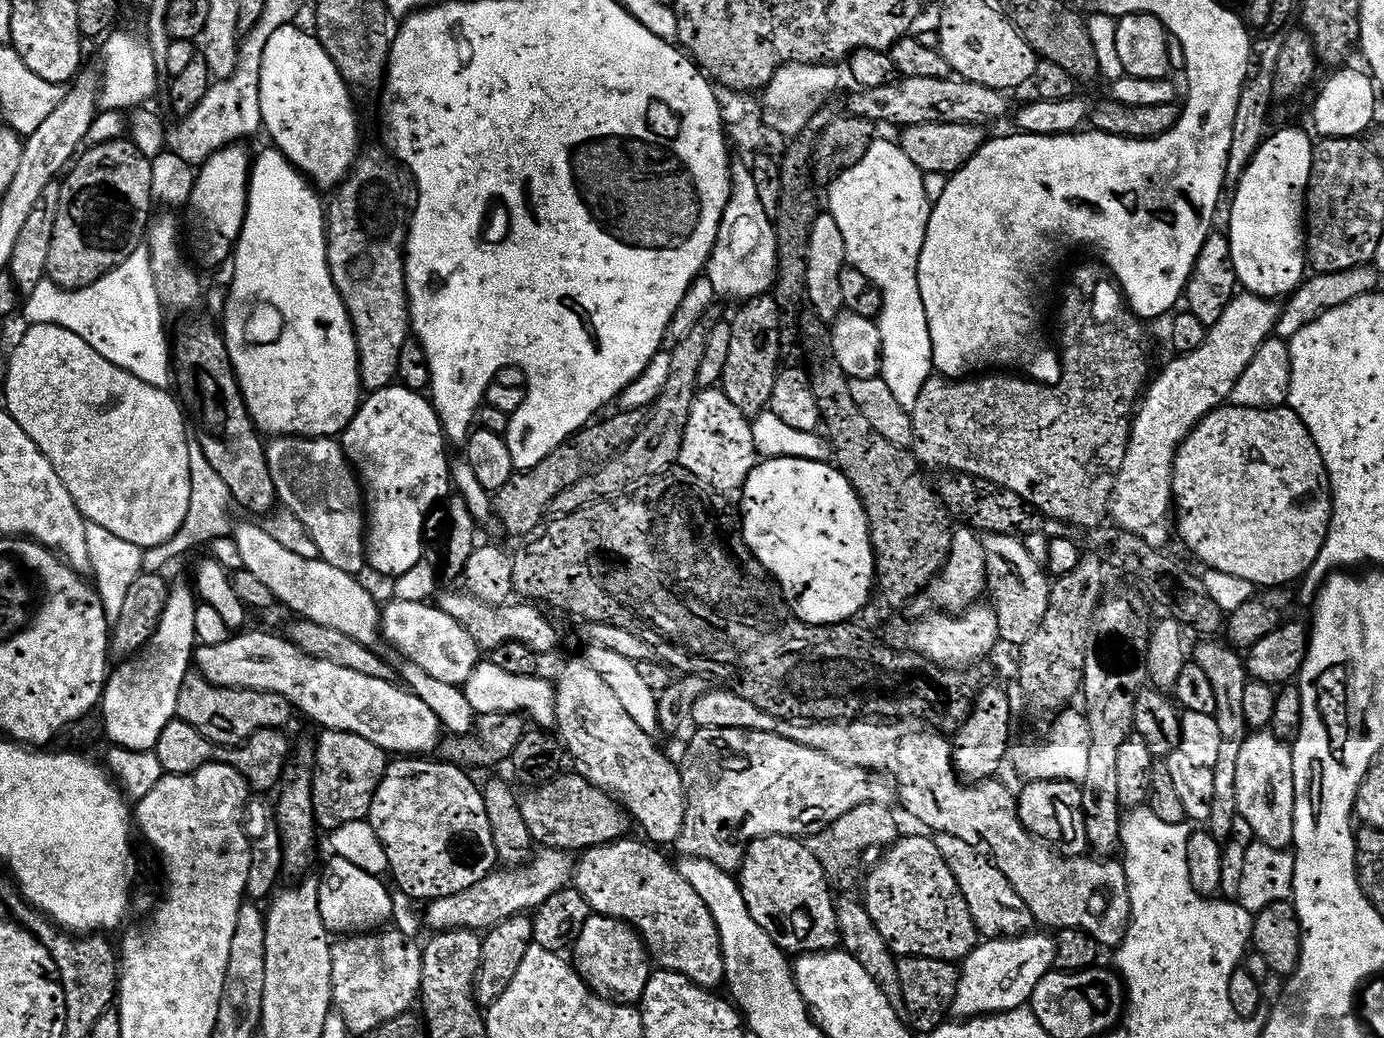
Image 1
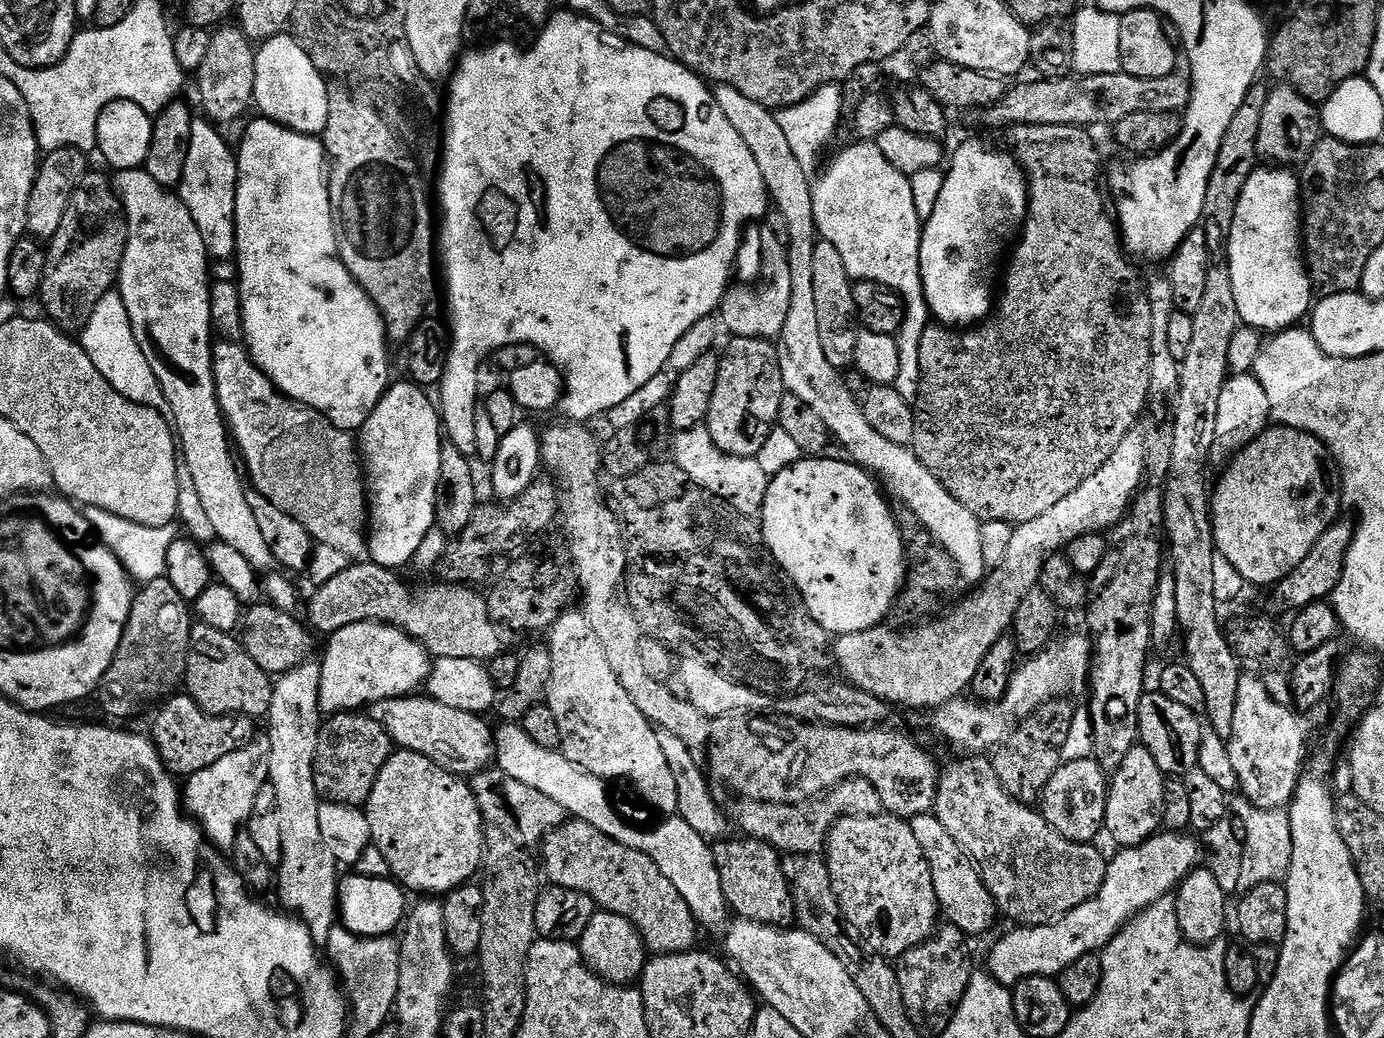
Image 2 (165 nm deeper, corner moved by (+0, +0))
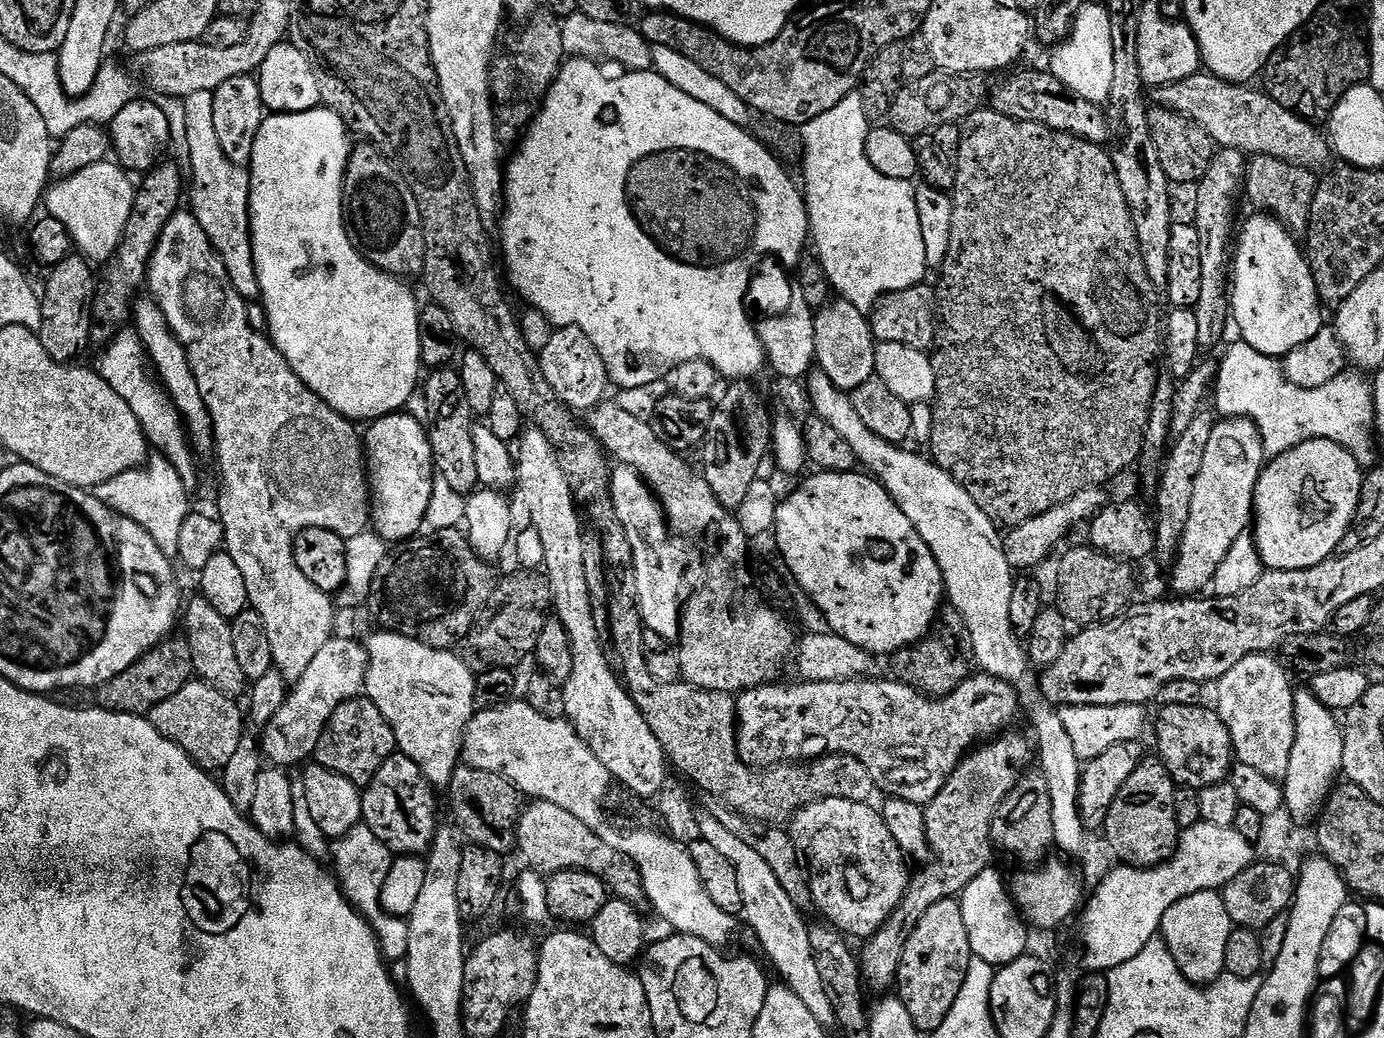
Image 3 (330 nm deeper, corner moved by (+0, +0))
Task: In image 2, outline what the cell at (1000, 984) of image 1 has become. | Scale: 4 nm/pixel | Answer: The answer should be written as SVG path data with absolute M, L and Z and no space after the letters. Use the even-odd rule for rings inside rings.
M1164 830L1136 848L1120 848L1117 853L1108 860L1108 873L1099 896L1051 924L1013 927L1013 932L1006 933L993 946L986 968L997 982L1015 986L1031 976L1056 978L1070 962L1099 953L1129 920L1169 895L1197 867L1202 844L1195 835Z

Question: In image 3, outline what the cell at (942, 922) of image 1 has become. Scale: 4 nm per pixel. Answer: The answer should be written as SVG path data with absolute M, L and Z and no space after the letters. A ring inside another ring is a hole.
M825 796L805 804L790 820L792 841L806 865L812 904L820 907L820 912L824 915L821 917L837 932L849 937L873 936L888 921L890 913L900 905L910 879L909 861L894 840L894 834L890 834L890 826L886 826L883 815L877 809L875 812L872 807L871 803L855 804L846 798Z

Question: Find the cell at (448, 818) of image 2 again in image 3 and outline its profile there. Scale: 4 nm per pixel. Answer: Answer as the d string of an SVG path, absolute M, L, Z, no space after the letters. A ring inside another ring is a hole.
M394 754L386 762L382 762L382 770L378 770L378 774L369 784L363 789L362 795L364 801L362 802L362 820L363 823L370 826L370 830L374 830L374 834L378 834L378 838L382 838L382 842L393 854L401 856L420 856L427 853L428 849L432 847L433 842L436 840L436 830L438 821L436 821L436 796L438 796L437 789L433 788L432 783L424 777L422 770L410 758L406 758L402 754Z

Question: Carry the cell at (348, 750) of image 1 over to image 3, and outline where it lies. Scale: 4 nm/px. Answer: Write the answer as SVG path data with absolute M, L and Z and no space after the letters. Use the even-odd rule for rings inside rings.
M361 694L342 702L342 706L334 710L324 733L320 735L314 760L326 770L334 770L334 774L342 774L342 778L358 786L367 786L378 770L382 770L382 762L389 760L396 751L396 739L390 722L386 722L378 706L374 706L367 695Z

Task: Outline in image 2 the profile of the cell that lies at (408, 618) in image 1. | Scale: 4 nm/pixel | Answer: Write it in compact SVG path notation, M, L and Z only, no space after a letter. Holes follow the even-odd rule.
M367 620L366 622L358 622L354 626L346 626L342 630L327 637L328 649L324 652L324 660L319 661L320 666L320 710L324 714L348 714L353 710L360 710L365 706L371 706L380 700L398 700L401 698L408 698L415 688L423 689L429 676L432 675L432 666L434 663L433 657L428 655L424 645L419 640L415 640L413 636L409 636L403 628L393 628L389 624L378 624L375 620Z

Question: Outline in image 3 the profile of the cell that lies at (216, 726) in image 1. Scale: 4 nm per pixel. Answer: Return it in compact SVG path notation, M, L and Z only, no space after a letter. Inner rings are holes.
M193 596L193 600L189 604L187 601L182 612L182 628L184 624L183 631L186 633L192 655L193 673L207 684L213 693L225 692L228 696L236 696L244 686L246 688L246 679L233 647L232 621L218 614L218 610L214 610L214 606L210 606L210 602L206 602L204 596Z

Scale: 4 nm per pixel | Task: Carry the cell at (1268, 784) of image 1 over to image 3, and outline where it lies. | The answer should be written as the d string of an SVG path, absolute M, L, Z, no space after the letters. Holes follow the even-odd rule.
M1261 654L1242 658L1242 662L1238 662L1238 666L1234 666L1234 670L1226 673L1215 685L1214 708L1220 713L1222 722L1226 722L1226 730L1230 730L1235 759L1246 766L1254 766L1254 770L1266 774L1266 778L1280 782L1290 770L1290 750L1294 750L1296 692L1294 687L1292 688L1291 678L1288 677L1289 669L1287 667L1284 669L1274 657L1272 654Z

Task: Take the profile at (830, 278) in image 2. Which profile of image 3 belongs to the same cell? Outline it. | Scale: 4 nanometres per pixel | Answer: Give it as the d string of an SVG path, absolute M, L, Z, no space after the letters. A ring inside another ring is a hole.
M843 298L833 299L815 313L814 322L815 363L834 386L849 394L858 386L862 386L862 382L871 380L876 375L877 341L873 337L865 309L863 312L858 305L859 303Z

